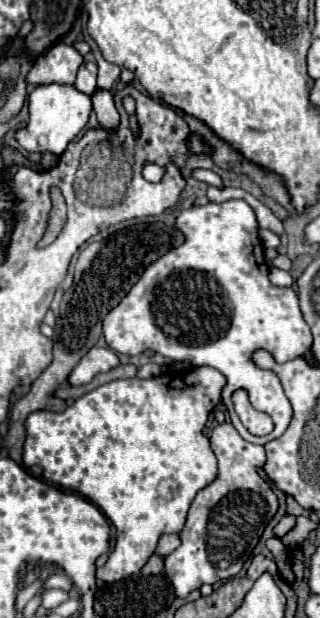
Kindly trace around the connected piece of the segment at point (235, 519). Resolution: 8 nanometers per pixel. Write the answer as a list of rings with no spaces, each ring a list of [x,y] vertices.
[[[222,423],[212,431],[210,445],[218,457],[218,477],[194,497],[186,527],[180,531],[182,543],[164,559],[166,573],[178,597],[186,597],[202,583],[214,585],[234,577],[252,555],[266,523],[278,509],[274,491],[258,475],[258,469],[266,461],[262,445],[244,441],[230,423]]]

